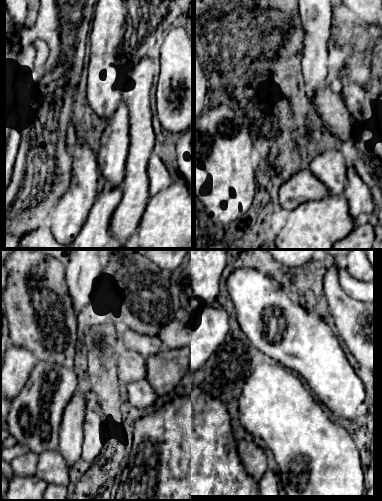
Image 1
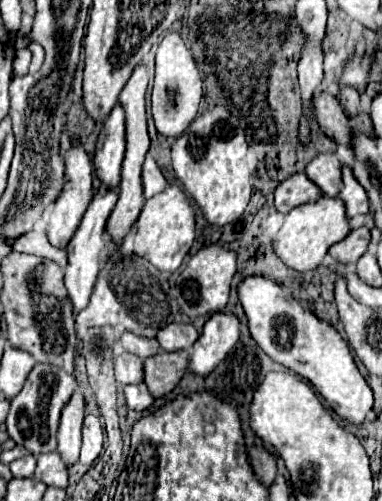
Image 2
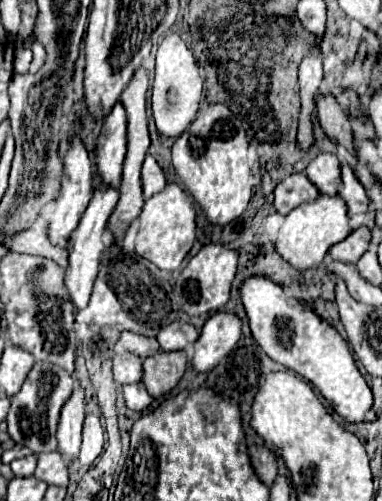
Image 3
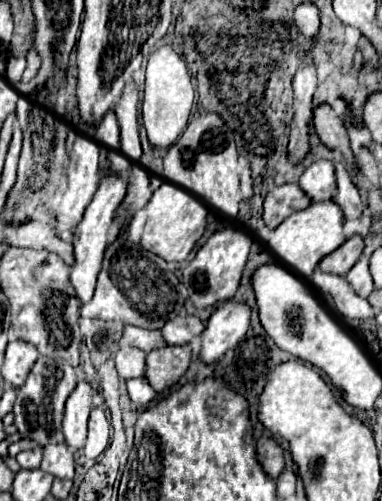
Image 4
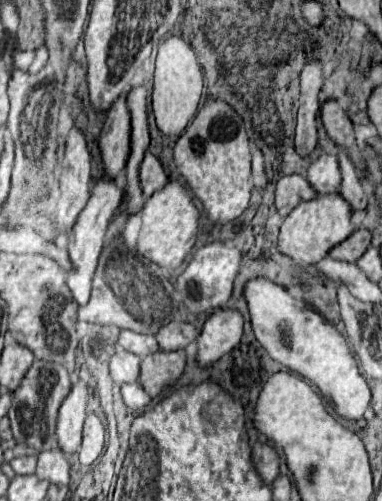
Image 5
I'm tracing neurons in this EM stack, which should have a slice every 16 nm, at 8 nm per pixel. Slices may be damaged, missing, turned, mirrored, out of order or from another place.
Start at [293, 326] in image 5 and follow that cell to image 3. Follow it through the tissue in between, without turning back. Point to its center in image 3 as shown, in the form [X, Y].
[297, 338]

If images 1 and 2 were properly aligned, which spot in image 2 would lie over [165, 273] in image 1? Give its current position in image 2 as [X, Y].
[163, 276]

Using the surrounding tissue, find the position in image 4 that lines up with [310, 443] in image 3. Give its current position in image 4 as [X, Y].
[317, 435]

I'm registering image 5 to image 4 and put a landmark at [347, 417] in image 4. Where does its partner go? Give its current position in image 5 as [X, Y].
[338, 427]

